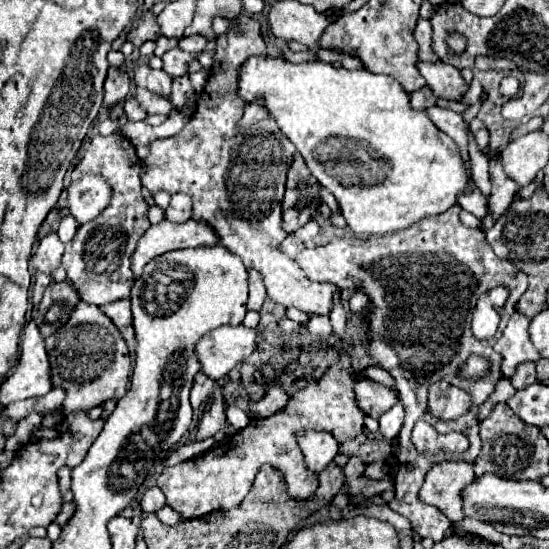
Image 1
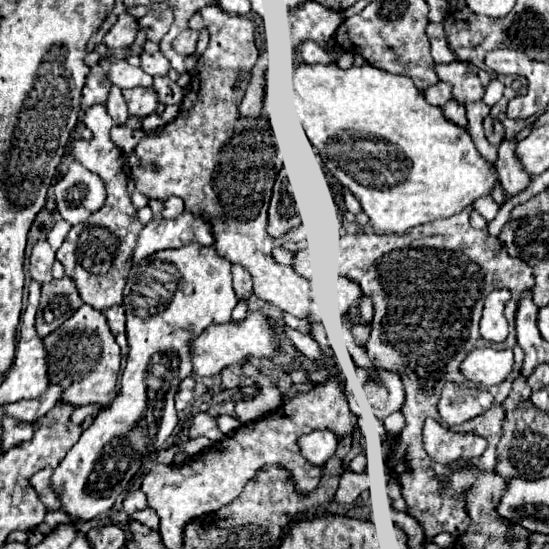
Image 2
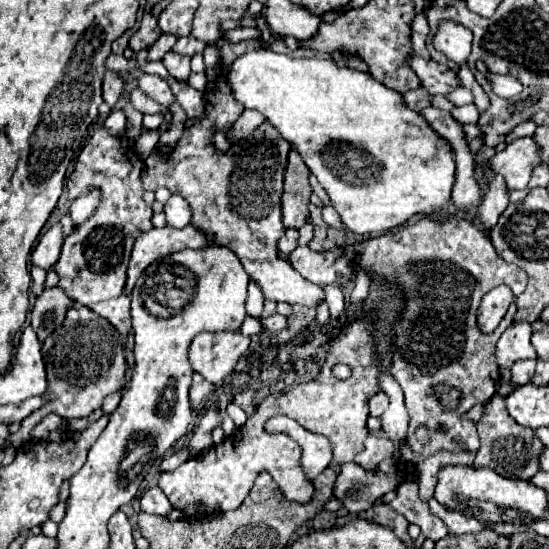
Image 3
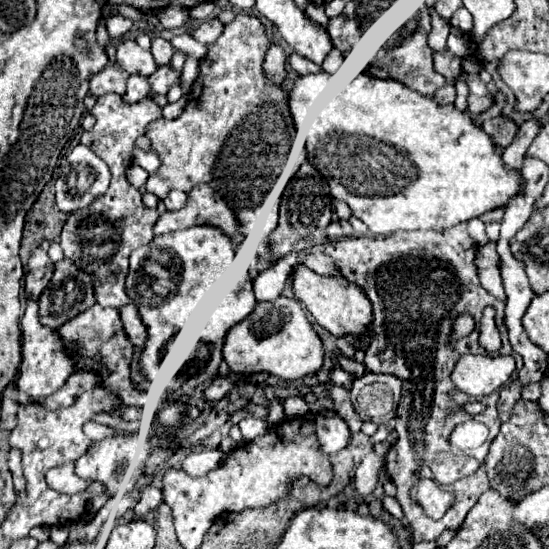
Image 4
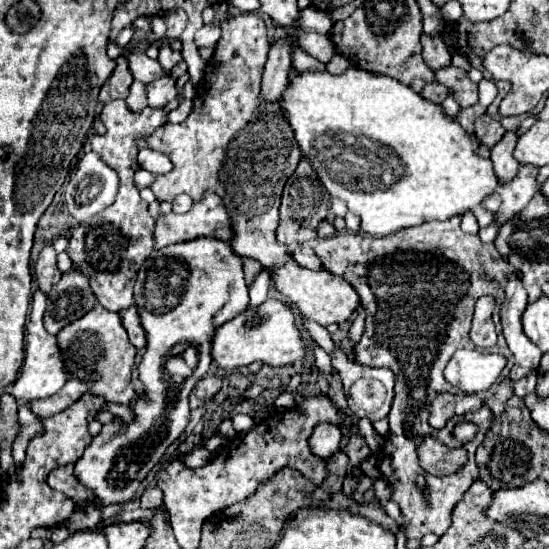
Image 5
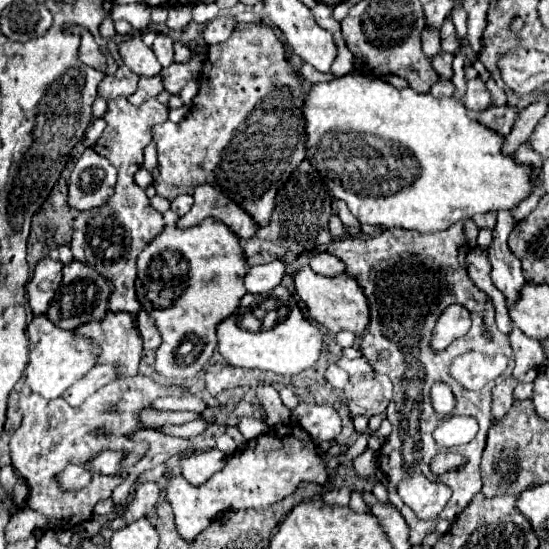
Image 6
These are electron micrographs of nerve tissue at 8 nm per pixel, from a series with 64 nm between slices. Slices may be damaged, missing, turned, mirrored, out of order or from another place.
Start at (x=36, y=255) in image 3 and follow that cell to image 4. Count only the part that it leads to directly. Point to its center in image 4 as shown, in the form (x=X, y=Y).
(x=40, y=269)

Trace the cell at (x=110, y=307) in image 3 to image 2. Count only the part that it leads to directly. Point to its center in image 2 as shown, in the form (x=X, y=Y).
(x=116, y=317)

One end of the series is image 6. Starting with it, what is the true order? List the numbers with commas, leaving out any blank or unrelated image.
6, 4, 5, 2, 1, 3

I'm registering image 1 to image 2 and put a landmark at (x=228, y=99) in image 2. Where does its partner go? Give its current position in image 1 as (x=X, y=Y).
(x=239, y=97)

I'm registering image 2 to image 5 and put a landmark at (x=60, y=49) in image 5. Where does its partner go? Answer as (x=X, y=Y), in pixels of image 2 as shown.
(x=33, y=55)

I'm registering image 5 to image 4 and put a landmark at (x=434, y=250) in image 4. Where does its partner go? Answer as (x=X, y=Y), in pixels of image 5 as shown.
(x=429, y=247)

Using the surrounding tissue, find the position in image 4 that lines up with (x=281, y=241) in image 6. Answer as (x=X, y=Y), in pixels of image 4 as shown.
(x=285, y=243)

